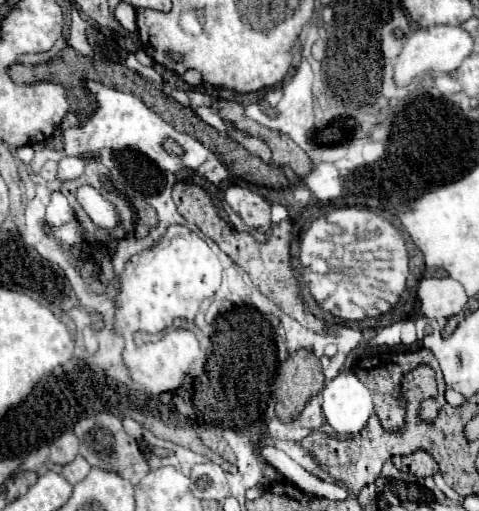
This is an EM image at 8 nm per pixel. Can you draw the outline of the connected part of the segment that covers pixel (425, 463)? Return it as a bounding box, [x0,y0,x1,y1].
[393,450,439,478]

